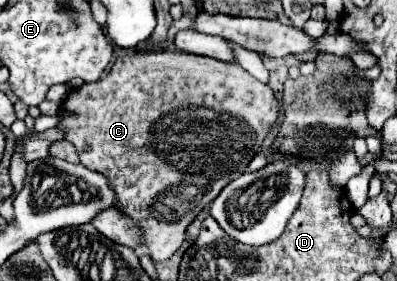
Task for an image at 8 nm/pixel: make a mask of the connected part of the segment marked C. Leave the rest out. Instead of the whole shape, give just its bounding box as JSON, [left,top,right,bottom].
[58,52,280,262]

